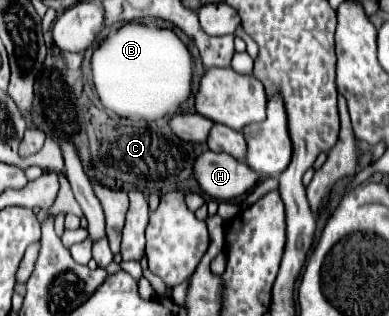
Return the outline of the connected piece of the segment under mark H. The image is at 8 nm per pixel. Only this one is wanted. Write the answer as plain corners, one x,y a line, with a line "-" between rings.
202,152
194,160
194,178
200,190
214,200
234,200
252,190
258,174
224,152

